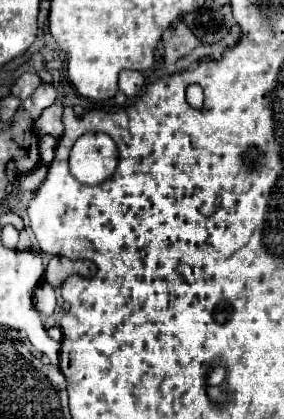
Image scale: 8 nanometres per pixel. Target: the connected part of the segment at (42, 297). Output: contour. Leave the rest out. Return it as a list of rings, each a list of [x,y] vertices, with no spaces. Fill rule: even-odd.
[[[41,281],[37,285],[37,291],[33,291],[33,303],[35,309],[43,315],[51,315],[55,309],[55,291],[47,281]]]

